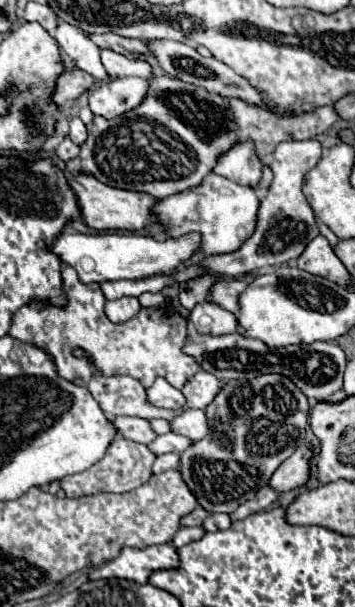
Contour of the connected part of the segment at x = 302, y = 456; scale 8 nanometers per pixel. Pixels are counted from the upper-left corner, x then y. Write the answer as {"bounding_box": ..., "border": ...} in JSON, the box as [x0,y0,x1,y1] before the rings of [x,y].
{"bounding_box":[269,445,311,493],"border":[[[301,445],[289,459],[285,459],[277,471],[271,475],[269,487],[277,493],[285,493],[291,489],[297,489],[307,483],[309,479],[309,459],[311,459],[311,447]]]}

